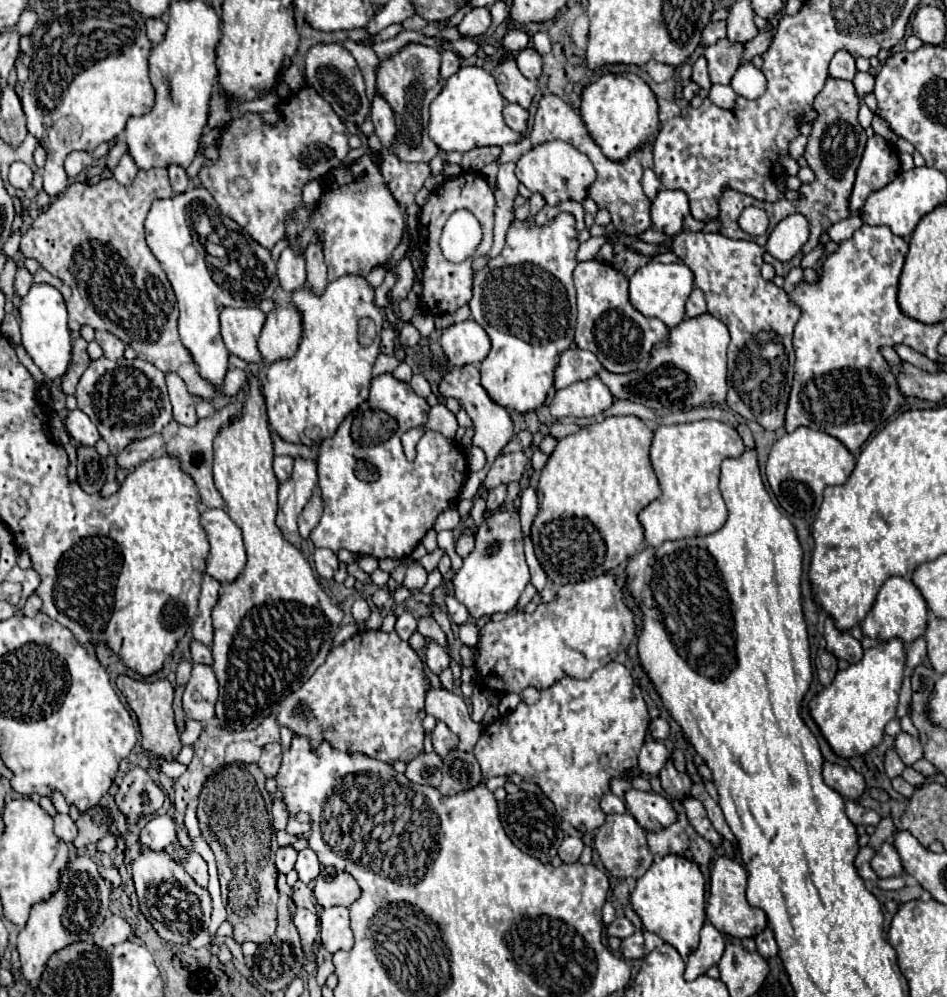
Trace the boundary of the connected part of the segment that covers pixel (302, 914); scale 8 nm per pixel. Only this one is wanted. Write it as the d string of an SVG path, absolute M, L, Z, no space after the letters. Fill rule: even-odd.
M298 909L296 915L294 915L294 923L298 927L298 933L300 933L300 939L308 945L312 945L316 939L318 939L318 933L320 933L320 925L318 925L318 917L316 913L308 911L308 909Z

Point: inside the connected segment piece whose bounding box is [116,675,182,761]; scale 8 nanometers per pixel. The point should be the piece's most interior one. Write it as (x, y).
(151, 702)

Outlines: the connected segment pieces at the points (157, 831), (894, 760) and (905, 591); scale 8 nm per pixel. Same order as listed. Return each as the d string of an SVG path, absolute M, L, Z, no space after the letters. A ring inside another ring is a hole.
M158 815L140 831L140 843L148 849L166 849L176 843L176 821L170 815Z
M890 749L890 751L886 753L886 757L884 757L884 767L886 767L886 775L888 775L890 779L900 777L902 771L906 769L906 765L902 763L902 759L898 757L898 753L896 753L894 749Z
M890 577L882 587L880 593L868 611L866 619L862 621L862 631L868 637L880 641L890 641L892 637L900 637L904 643L912 643L914 639L922 637L928 625L928 605L918 587L908 577Z

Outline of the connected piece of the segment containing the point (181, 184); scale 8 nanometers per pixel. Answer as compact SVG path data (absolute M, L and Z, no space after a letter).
M170 165L168 167L170 173L170 183L176 195L182 195L182 191L186 191L190 187L190 177L186 175L186 169L180 165Z

